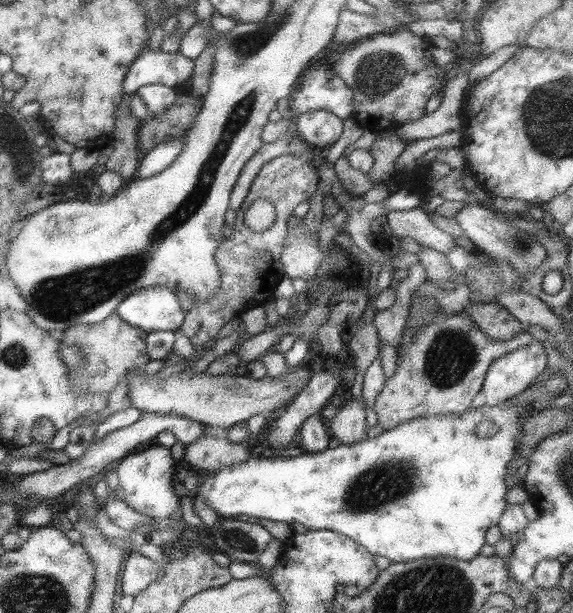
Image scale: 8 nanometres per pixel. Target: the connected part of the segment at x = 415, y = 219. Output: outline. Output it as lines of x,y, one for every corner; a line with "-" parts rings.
419,207
403,211
393,209
384,215
388,222
390,236
412,238
419,246
426,246
443,255
455,245
454,239
437,228
427,217
428,213

